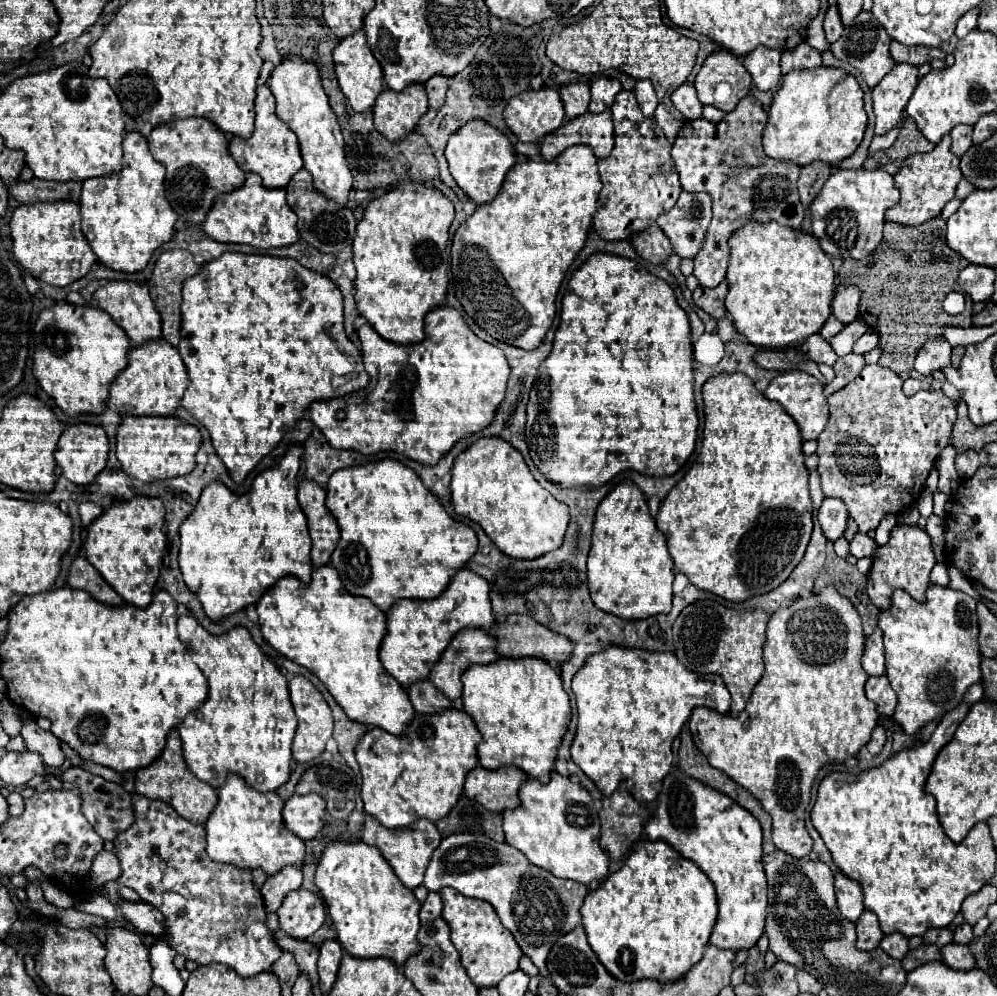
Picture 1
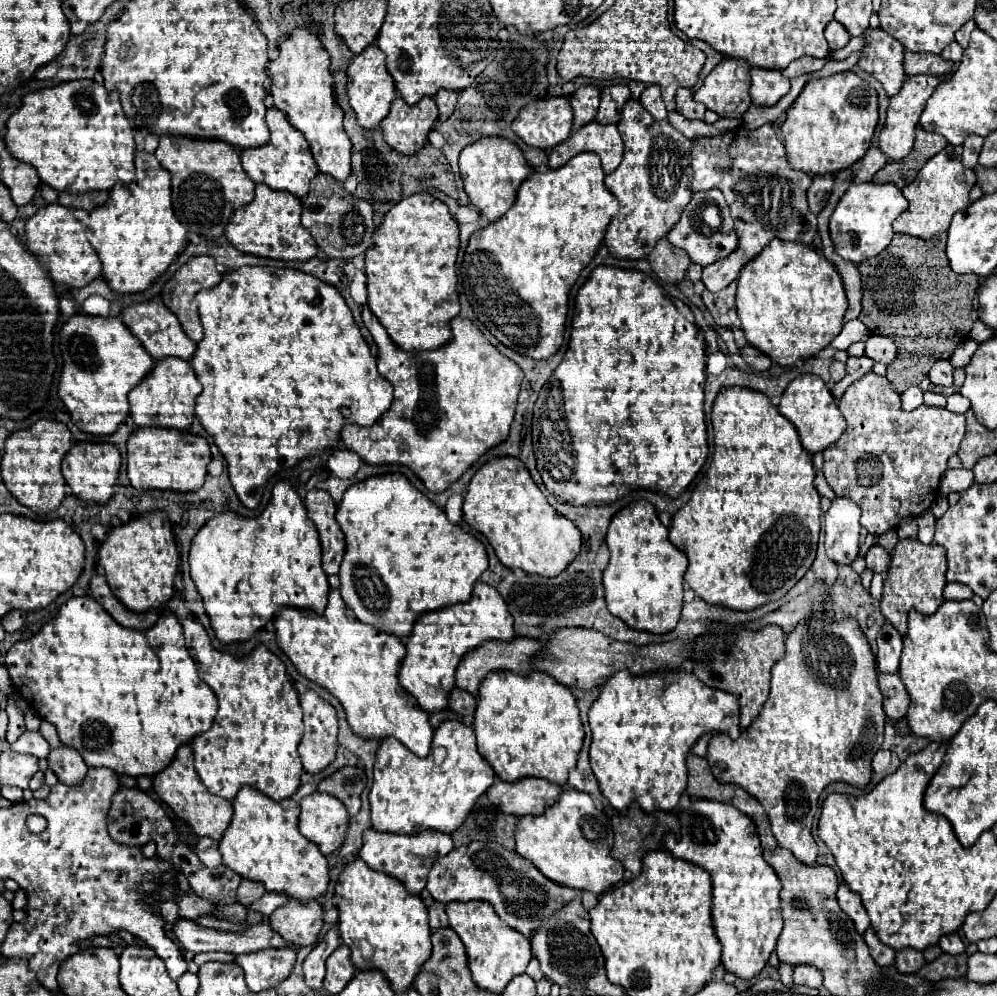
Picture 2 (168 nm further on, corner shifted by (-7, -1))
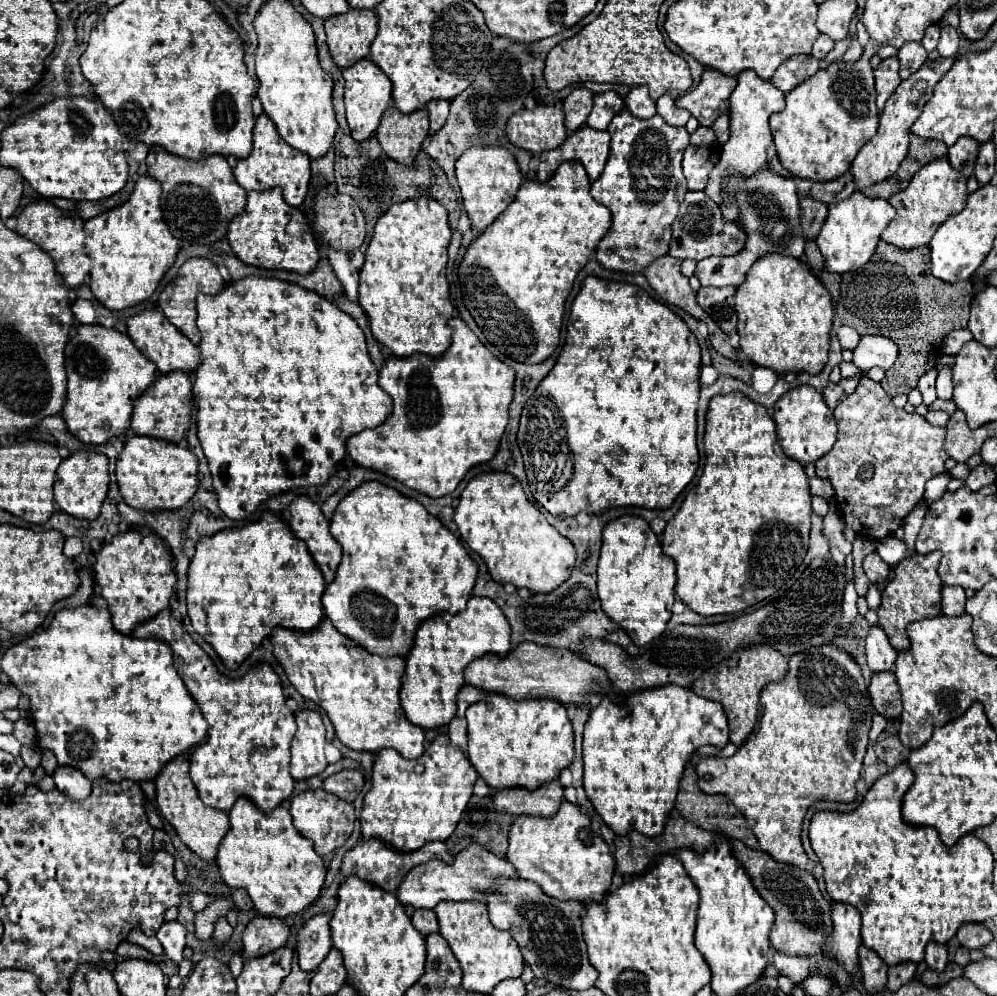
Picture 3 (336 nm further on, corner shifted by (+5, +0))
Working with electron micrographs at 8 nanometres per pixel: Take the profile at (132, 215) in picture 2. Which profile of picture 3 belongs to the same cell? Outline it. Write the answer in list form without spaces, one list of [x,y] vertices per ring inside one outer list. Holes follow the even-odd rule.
[[[140,176],[132,196],[122,206],[84,222],[86,250],[92,258],[90,290],[110,310],[124,310],[148,300],[176,260],[180,246],[162,218],[160,194],[160,182]]]

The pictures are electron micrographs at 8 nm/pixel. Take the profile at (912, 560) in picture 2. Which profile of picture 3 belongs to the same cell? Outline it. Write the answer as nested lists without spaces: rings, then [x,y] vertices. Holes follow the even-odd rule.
[[[932,552],[928,556],[914,554],[912,558],[902,560],[900,566],[896,568],[896,580],[890,582],[886,590],[882,592],[882,604],[878,608],[878,624],[888,634],[890,644],[898,652],[904,652],[910,648],[910,638],[906,634],[908,624],[922,620],[922,618],[936,618],[942,614],[942,608],[940,608],[942,580],[936,572],[940,558],[942,558],[940,552]]]

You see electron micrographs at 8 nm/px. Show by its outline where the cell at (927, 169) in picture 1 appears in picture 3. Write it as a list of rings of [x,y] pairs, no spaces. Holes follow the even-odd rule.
[[[938,158],[936,162],[930,162],[928,166],[922,166],[908,188],[904,192],[894,194],[888,202],[896,208],[896,218],[890,222],[890,226],[882,232],[882,240],[888,244],[894,244],[898,248],[910,250],[926,246],[932,238],[932,234],[938,230],[938,226],[952,214],[958,214],[966,206],[966,178],[948,166],[946,158]]]

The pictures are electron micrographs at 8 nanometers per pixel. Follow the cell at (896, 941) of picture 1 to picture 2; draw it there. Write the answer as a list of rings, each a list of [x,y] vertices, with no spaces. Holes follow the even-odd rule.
[[[910,947],[896,951],[896,967],[898,967],[898,971],[914,973],[914,971],[918,971],[922,965],[924,965],[924,957],[922,957],[920,951],[910,949]]]

